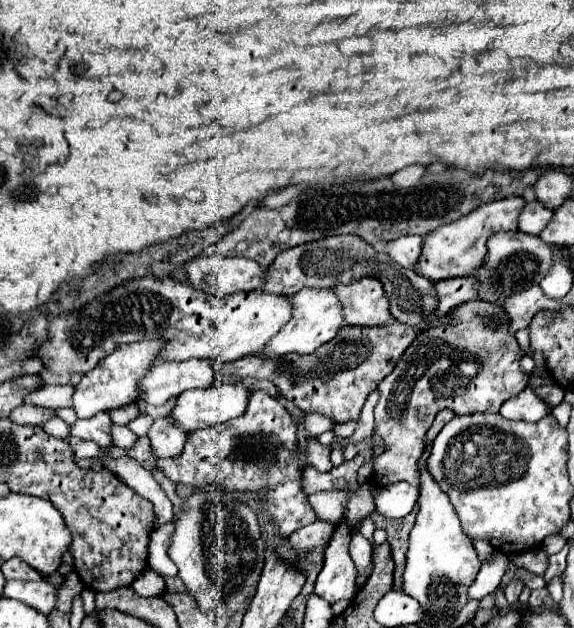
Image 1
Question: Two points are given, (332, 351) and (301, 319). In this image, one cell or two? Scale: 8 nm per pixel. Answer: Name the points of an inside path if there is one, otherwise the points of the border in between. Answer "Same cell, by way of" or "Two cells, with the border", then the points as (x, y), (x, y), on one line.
Two cells, with the border (259, 353), (271, 358), (290, 353), (314, 353), (324, 343), (335, 339), (340, 327), (345, 325)

